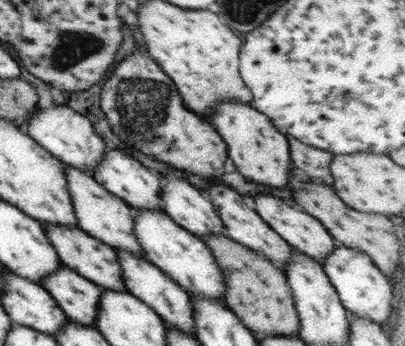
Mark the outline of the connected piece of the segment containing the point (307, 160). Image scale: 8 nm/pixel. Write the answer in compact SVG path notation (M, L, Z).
M288 137L290 146L290 157L294 168L301 168L307 175L307 178L319 178L325 184L333 184L333 176L329 172L329 164L333 154L323 150L317 150L313 146L306 145L300 140Z

